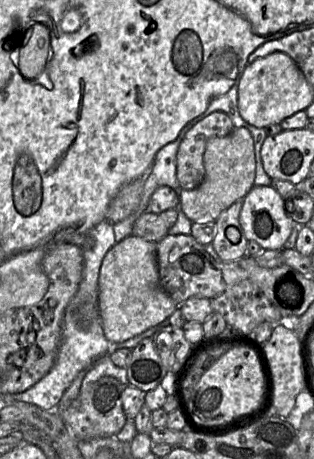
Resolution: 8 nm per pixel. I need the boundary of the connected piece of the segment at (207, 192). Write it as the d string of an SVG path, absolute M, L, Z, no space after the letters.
M244 127L233 128L225 137L211 137L204 151L205 177L195 189L181 189L179 205L192 222L207 222L217 217L234 202L243 200L254 186L256 159L254 140Z

